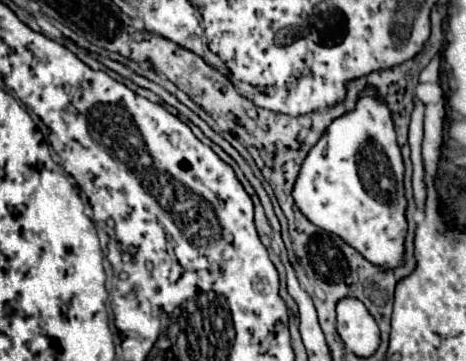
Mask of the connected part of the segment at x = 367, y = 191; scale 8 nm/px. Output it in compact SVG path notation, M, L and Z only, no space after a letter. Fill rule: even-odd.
M364 91L356 103L356 109L336 119L322 139L312 147L308 157L302 163L294 199L300 211L320 229L338 235L344 243L354 247L364 259L368 259L378 269L394 269L404 263L404 239L408 231L406 207L408 201L404 197L404 163L400 155L400 147L396 143L396 131L392 123L392 115L388 107L380 99L372 95L372 91Z

